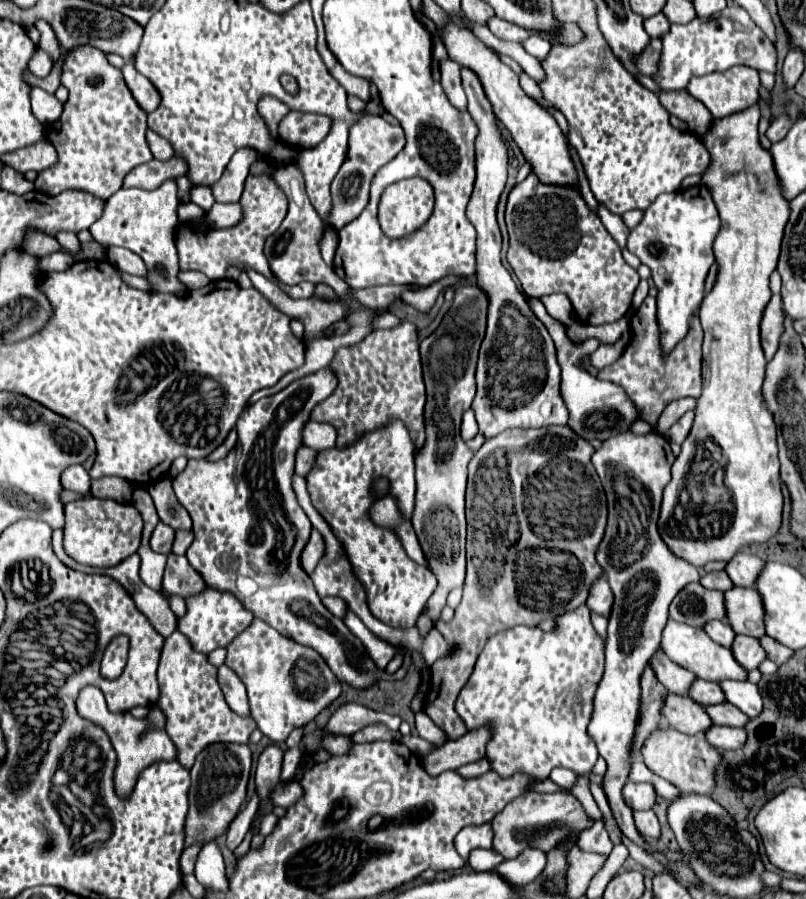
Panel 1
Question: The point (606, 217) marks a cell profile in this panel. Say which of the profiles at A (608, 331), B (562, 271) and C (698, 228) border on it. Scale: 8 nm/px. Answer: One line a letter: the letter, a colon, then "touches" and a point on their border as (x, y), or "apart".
A: apart
B: touches (608, 230)
C: touches (627, 238)

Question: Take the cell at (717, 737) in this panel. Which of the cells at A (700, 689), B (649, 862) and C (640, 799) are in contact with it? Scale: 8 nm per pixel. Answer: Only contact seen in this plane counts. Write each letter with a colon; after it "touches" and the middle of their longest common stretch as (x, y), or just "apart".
A: apart
B: apart
C: apart

